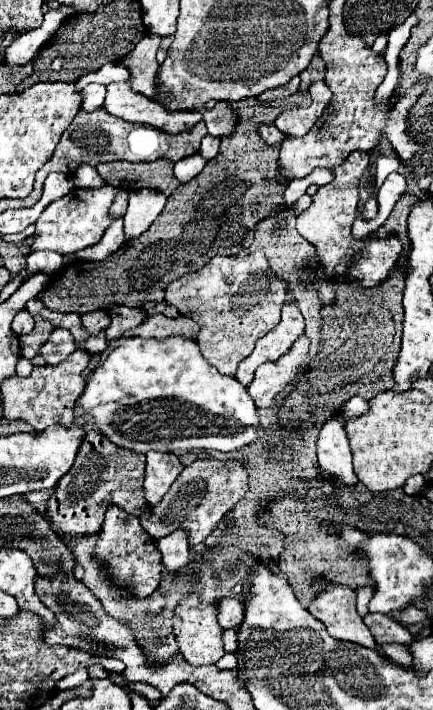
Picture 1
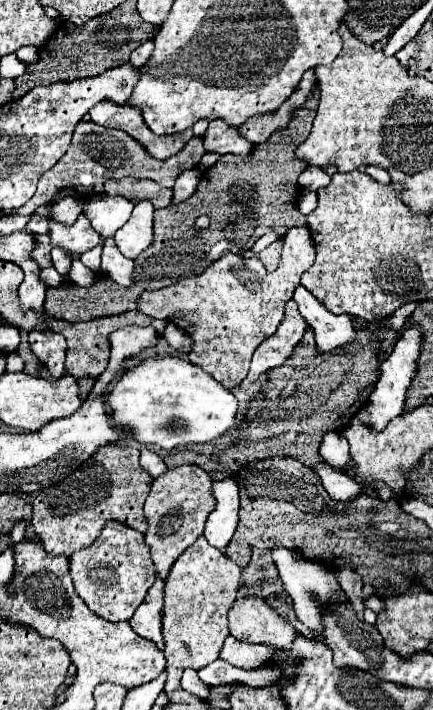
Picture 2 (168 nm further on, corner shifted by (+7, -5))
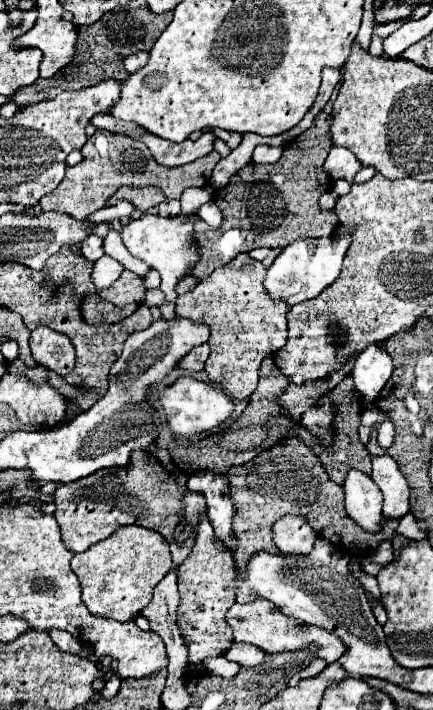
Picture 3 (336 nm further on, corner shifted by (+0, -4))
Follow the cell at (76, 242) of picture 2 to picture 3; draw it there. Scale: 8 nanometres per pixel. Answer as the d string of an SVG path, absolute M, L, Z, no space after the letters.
M111 229L109 235L105 237L105 253L111 255L113 259L117 259L125 269L129 269L129 271L133 271L133 273L137 273L137 275L141 275L141 277L145 277L145 275L151 271L151 267L147 267L145 261L133 257L133 255L127 251L127 247L125 247L123 241L121 241L119 231L115 231L115 229Z

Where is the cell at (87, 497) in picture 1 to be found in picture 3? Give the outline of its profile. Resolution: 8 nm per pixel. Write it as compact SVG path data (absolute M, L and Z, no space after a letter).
M133 451L133 463L125 469L101 469L85 479L59 485L55 495L55 519L61 525L61 535L71 551L79 553L93 543L107 539L123 525L143 525L161 533L173 543L175 529L181 521L185 505L181 497L187 489L187 475L171 475L147 451Z

